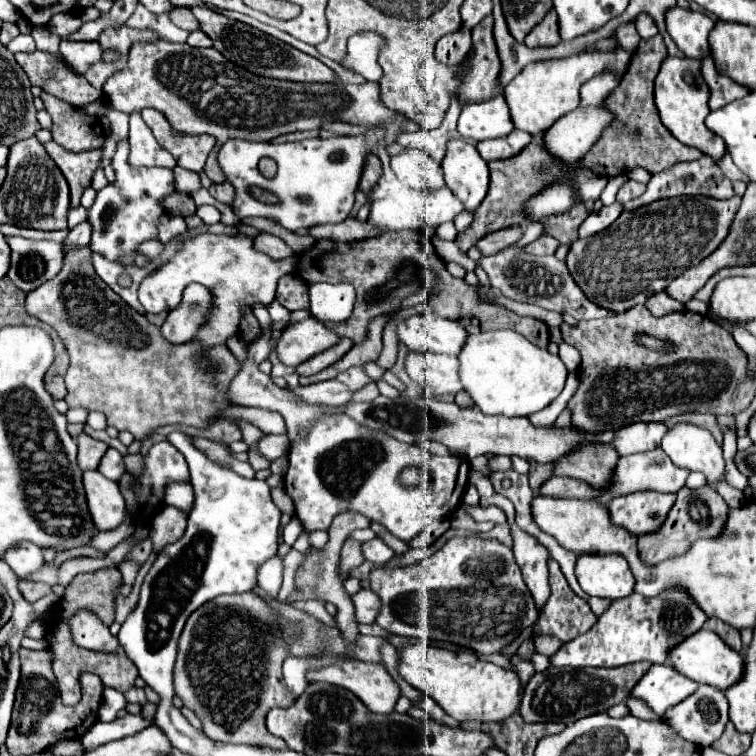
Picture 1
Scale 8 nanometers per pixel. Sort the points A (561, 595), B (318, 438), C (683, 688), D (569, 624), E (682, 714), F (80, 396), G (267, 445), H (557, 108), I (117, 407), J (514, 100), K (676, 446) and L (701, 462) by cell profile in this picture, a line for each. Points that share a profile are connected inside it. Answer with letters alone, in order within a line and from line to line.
A D
B
C
E
F I
G
H J
K L

